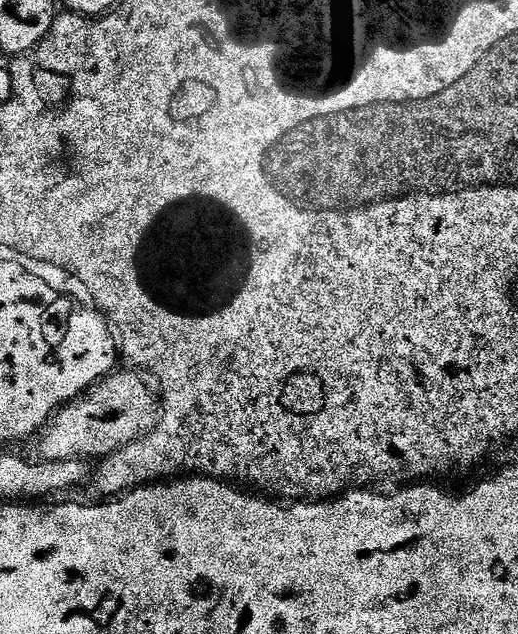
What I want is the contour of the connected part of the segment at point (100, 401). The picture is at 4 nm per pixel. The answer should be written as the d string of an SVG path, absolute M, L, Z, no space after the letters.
M132 368L122 370L100 379L86 394L67 402L48 419L35 439L36 450L43 461L99 460L155 430L158 421L158 398L153 387L151 390L144 383L143 373Z

